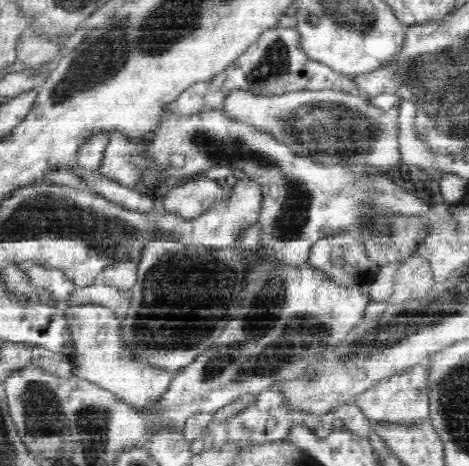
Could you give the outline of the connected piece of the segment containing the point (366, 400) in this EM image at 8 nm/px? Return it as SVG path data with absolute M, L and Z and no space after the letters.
M431 356L424 363L407 368L387 379L379 380L374 386L367 388L356 399L356 405L364 416L373 423L388 423L388 425L404 425L412 427L421 421L431 419L429 416L428 382L425 372L428 369Z

